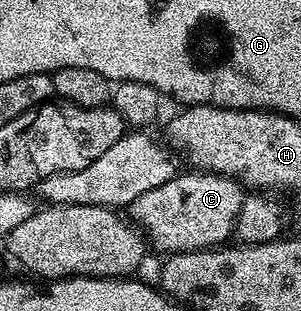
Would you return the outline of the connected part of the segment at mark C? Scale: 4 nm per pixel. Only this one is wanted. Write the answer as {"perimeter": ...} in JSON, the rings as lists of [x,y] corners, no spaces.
{"perimeter":[[[196,169],[186,170],[173,176],[171,181],[159,185],[155,189],[147,189],[143,197],[135,197],[127,211],[132,222],[143,232],[146,240],[153,243],[164,253],[176,253],[178,251],[207,251],[220,247],[226,242],[225,239],[234,234],[237,218],[241,207],[245,203],[246,192],[236,179],[228,175],[214,175],[212,171],[199,171]]]}

